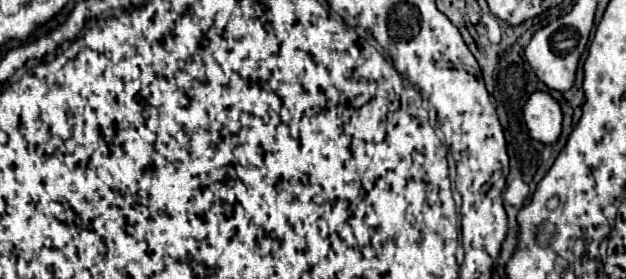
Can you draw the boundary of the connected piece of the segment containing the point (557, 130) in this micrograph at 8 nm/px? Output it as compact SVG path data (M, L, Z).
M535 92L527 104L525 104L525 122L529 128L529 134L543 142L543 144L551 144L557 142L559 134L561 134L561 108L559 104L545 92Z

